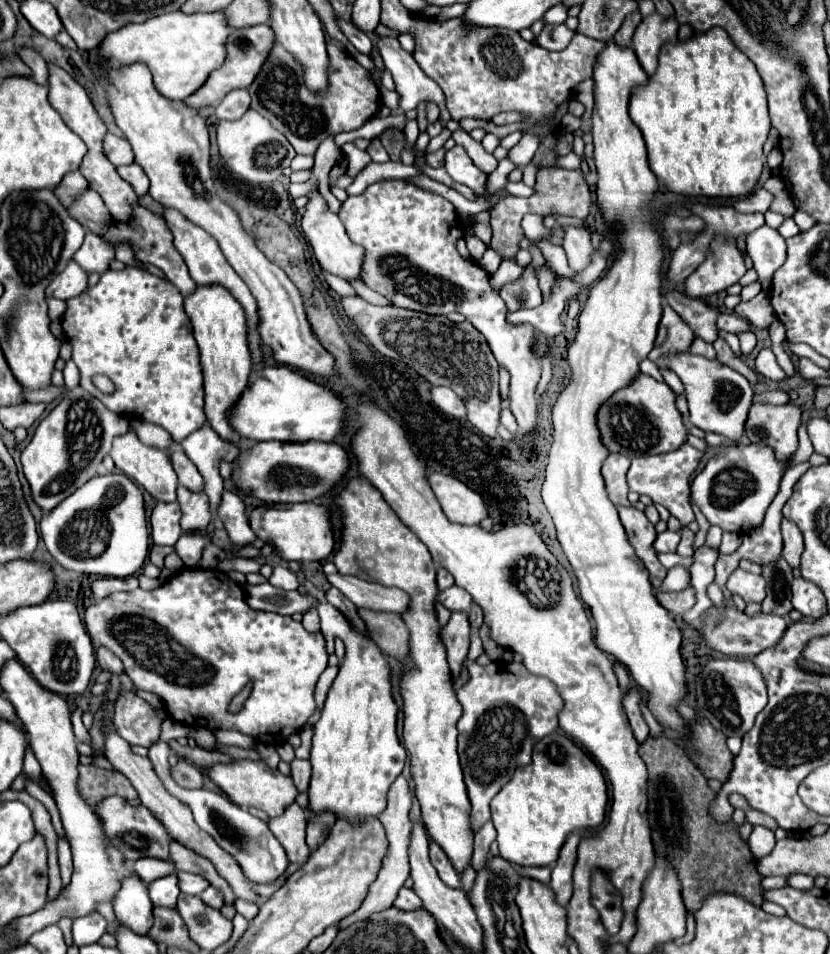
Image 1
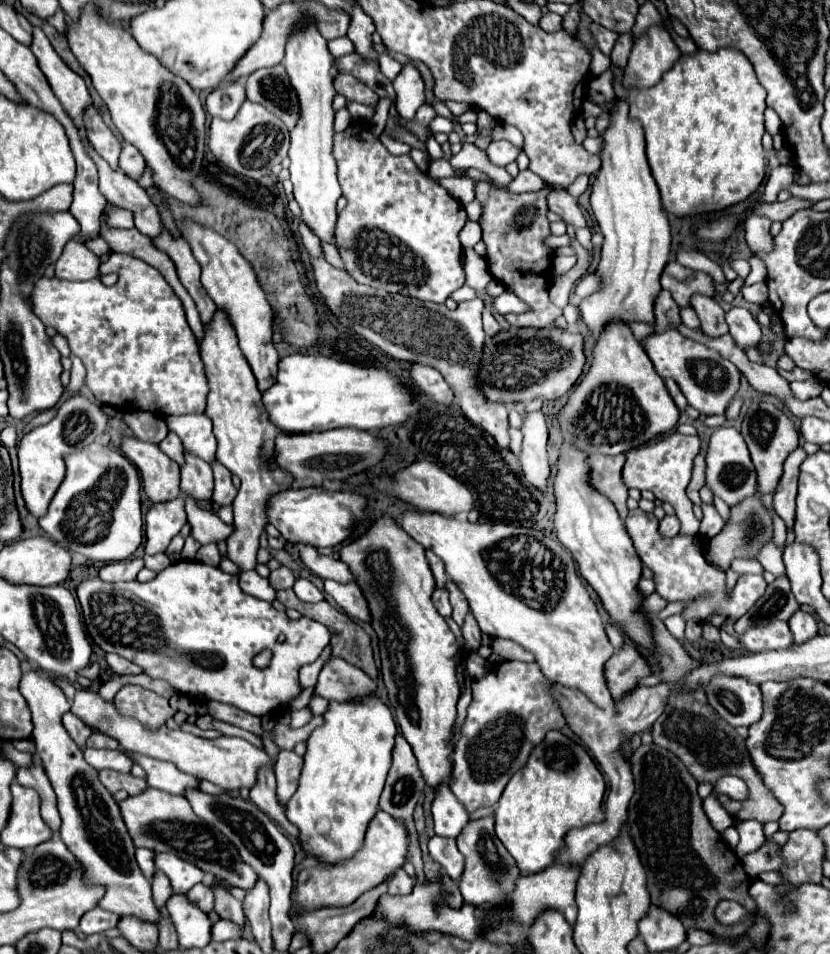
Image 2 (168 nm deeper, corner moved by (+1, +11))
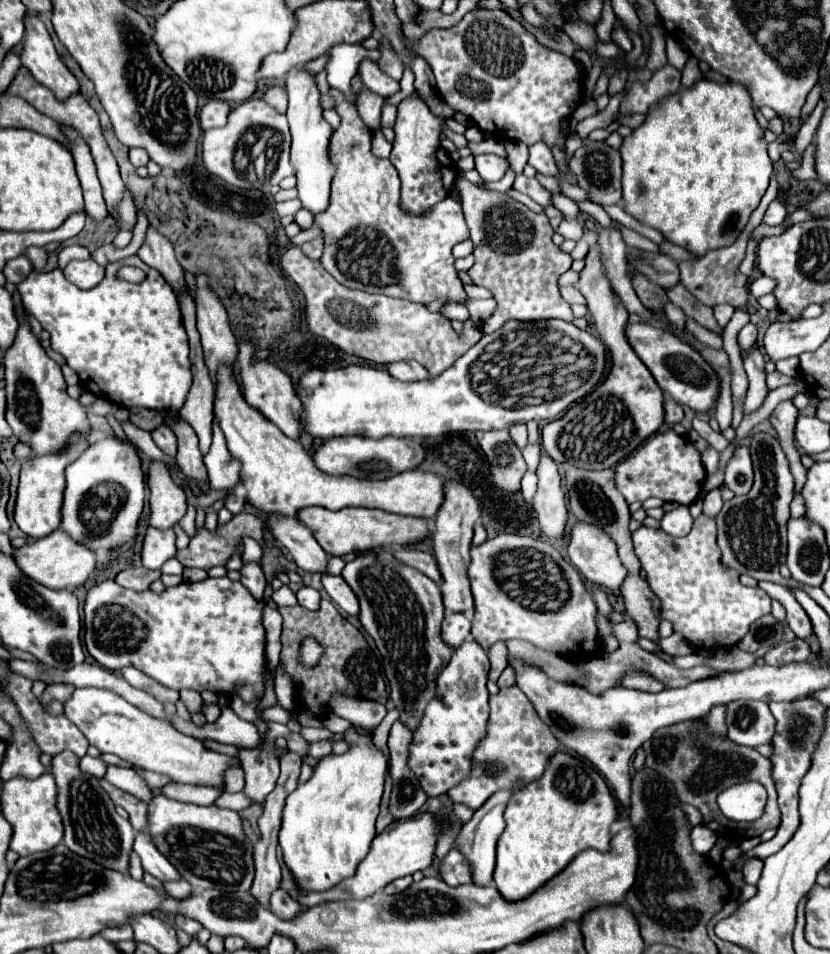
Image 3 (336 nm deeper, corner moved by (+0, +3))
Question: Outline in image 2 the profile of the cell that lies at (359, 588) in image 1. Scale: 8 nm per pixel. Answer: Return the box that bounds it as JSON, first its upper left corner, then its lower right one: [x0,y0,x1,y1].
[300,545,356,583]

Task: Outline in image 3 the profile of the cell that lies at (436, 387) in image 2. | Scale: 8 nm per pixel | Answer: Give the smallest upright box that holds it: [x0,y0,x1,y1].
[387,361,429,381]

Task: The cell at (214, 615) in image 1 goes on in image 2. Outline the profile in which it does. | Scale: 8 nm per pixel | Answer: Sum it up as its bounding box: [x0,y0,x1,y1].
[78,559,330,717]

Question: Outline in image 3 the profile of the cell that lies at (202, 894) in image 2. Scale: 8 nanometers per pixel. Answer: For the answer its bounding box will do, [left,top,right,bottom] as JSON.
[175,917,201,935]

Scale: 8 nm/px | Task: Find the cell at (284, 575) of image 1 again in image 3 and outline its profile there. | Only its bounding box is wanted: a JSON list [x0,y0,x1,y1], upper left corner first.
[273,585,297,607]

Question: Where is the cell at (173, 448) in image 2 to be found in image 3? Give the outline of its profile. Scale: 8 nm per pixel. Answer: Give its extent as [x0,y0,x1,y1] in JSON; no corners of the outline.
[151,425,177,457]

